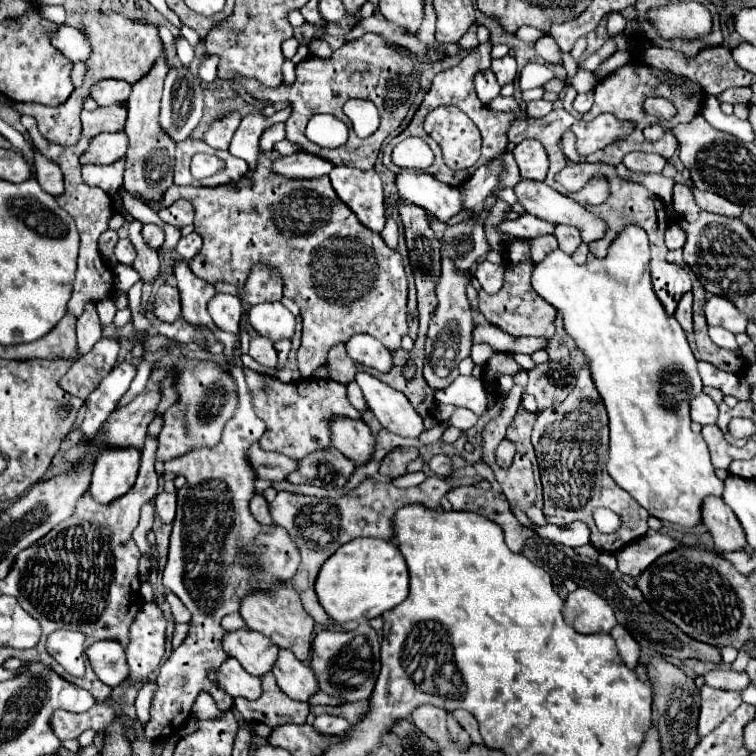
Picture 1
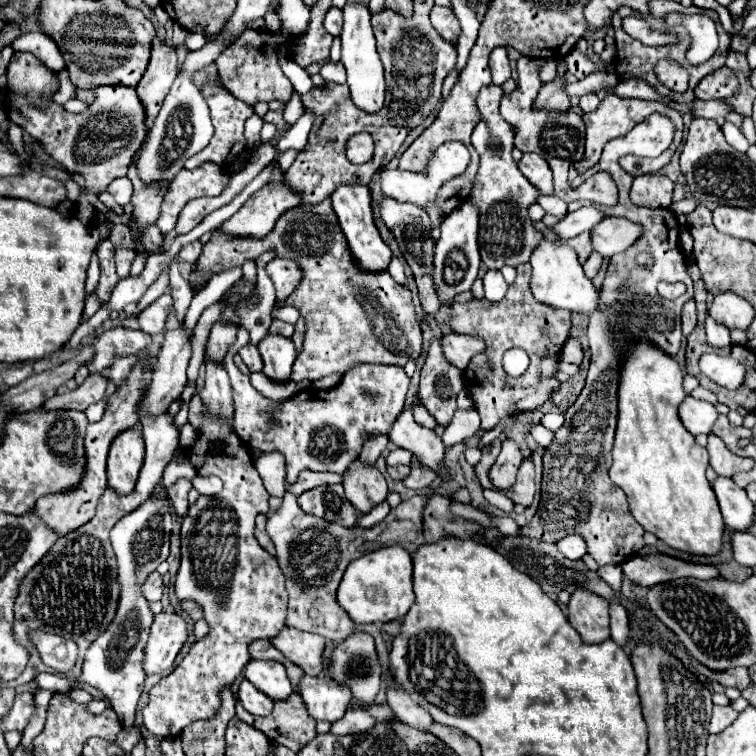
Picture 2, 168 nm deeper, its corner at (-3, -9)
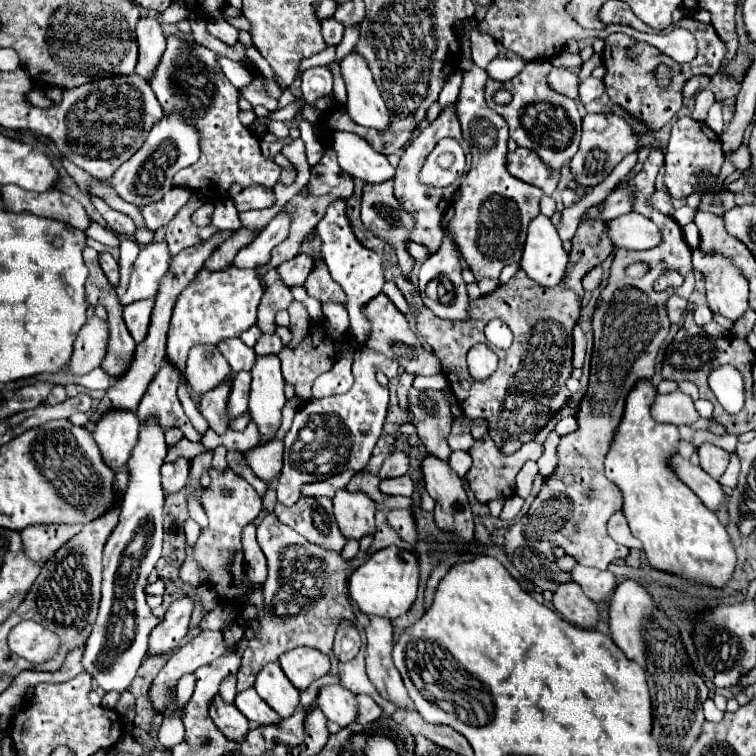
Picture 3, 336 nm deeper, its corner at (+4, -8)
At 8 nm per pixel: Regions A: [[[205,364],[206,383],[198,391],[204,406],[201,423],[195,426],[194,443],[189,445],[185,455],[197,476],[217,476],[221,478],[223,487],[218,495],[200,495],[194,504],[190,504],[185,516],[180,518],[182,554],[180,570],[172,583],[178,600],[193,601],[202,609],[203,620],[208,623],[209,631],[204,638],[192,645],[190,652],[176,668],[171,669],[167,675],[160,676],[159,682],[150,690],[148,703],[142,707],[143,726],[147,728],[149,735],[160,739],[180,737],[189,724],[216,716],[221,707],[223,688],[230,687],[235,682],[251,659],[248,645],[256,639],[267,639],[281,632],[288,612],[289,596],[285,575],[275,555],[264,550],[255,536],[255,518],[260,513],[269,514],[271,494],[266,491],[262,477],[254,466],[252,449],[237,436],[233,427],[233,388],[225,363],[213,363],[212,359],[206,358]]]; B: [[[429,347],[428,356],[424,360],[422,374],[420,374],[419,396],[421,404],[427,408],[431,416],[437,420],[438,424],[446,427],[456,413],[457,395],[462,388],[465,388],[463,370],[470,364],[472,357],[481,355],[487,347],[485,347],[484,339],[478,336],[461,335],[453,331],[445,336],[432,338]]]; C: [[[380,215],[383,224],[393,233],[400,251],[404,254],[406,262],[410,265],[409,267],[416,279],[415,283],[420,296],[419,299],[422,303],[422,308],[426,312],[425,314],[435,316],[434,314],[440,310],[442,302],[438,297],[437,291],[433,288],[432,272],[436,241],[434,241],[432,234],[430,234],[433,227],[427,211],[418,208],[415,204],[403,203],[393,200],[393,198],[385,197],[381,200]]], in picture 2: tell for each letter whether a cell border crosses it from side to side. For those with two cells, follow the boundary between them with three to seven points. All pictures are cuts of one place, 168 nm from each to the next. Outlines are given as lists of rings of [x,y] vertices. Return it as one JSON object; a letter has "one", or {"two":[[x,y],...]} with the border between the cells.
{"A":"one","B":{"two":[[443,336],[441,344],[443,355],[462,371]]},"C":"one"}

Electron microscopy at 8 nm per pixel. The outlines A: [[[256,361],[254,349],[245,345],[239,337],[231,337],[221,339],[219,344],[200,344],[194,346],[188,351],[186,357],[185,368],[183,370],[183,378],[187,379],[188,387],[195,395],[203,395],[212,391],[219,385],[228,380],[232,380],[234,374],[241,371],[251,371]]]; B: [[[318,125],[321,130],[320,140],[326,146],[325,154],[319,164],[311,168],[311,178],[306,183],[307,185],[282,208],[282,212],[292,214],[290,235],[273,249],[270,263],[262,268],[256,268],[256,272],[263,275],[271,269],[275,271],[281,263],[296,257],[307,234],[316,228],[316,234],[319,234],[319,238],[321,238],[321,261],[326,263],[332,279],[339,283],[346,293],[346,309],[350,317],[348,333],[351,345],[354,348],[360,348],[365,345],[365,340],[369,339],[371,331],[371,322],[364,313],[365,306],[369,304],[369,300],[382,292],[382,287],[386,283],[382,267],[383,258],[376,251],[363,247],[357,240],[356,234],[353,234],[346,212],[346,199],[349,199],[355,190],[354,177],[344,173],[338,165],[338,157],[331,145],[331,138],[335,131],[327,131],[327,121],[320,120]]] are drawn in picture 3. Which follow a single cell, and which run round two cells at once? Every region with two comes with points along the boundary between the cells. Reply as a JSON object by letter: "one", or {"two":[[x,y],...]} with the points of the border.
{"A":{"two":[[216,345],[225,359],[234,373]]},"B":{"two":[[345,200],[343,198],[336,199],[326,209],[315,225],[316,227]]}}

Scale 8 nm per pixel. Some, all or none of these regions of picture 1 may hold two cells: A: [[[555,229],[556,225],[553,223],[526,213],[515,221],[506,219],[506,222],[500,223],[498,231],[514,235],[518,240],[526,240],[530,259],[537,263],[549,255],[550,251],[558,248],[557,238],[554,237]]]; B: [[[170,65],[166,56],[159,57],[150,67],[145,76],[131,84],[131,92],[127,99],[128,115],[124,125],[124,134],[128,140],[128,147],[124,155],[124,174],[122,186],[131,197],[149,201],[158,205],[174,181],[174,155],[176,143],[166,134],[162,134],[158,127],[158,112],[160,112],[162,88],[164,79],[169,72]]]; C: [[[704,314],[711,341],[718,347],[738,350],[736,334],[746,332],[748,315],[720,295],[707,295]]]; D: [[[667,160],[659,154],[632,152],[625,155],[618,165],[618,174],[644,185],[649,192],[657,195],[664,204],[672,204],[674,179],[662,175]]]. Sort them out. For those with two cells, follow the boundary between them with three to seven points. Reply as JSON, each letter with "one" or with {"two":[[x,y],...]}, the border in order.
{"A":{"two":[[553,234],[540,235],[526,240]]},"B":"one","C":{"two":[[708,326],[718,325],[735,334]]},"D":{"two":[[622,165],[632,172],[661,174]]}}

